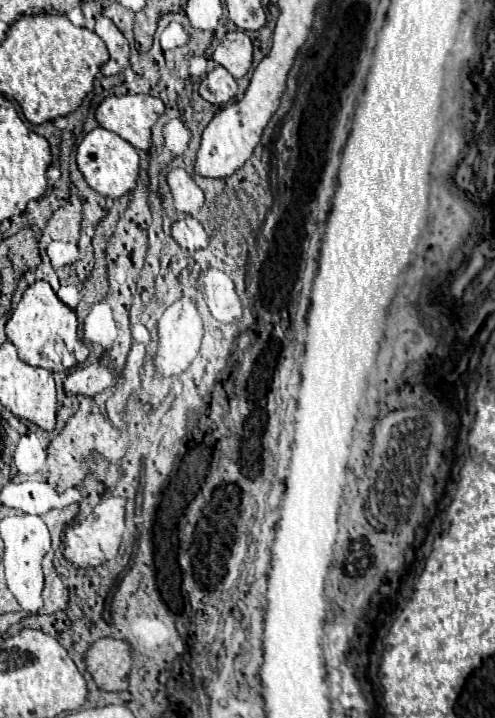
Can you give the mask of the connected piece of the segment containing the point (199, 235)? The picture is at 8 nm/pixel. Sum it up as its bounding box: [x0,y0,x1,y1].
[172,217,208,251]

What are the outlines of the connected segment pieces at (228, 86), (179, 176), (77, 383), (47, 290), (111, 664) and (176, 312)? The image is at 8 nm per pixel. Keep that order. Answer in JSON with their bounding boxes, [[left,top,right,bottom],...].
[[200,65,238,105],[166,169,204,215],[64,359,116,397],[6,281,90,371],[86,637,132,691],[154,297,204,377]]

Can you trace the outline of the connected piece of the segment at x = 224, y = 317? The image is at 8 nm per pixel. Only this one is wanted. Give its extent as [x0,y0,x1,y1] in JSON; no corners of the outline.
[200,269,242,323]

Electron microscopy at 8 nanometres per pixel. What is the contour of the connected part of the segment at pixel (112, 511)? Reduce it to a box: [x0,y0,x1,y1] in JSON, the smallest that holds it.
[64,497,126,567]

